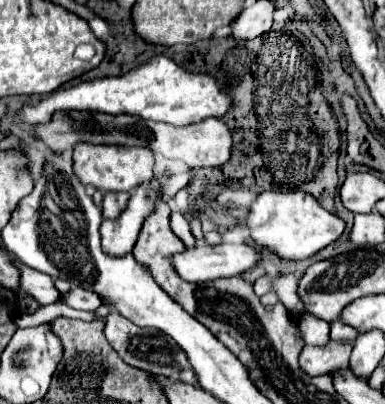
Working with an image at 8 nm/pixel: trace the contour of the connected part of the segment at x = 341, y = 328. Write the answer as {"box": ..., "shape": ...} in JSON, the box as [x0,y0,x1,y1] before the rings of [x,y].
{"box":[330,320,357,341],"shape":[[[336,320],[330,326],[330,338],[333,340],[351,340],[355,341],[357,337],[357,330],[342,321]]]}

